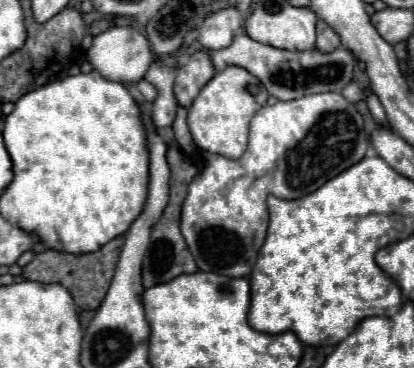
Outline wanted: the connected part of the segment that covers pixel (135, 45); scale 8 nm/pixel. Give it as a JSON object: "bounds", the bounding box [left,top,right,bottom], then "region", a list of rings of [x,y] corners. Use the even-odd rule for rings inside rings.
{"bounds":[87,27,155,83],"region":[[[111,27],[103,31],[93,37],[93,45],[87,51],[87,61],[95,71],[99,71],[103,77],[111,81],[121,81],[121,83],[143,79],[153,59],[155,55],[151,53],[147,37],[135,27]]]}

